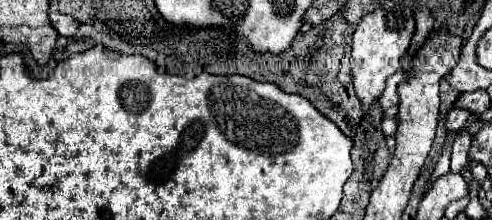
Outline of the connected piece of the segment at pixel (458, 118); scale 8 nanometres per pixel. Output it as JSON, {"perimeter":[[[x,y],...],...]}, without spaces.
{"perimeter":[[[452,108],[452,110],[448,112],[448,116],[446,116],[446,128],[452,130],[452,132],[460,132],[470,118],[472,118],[472,112],[470,112],[470,110]]]}

